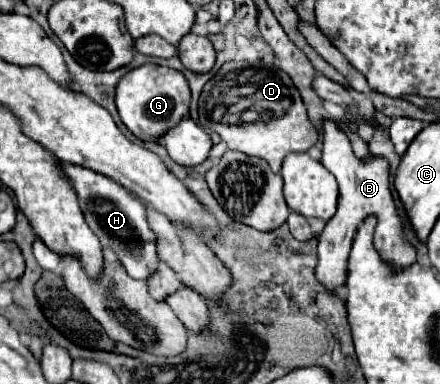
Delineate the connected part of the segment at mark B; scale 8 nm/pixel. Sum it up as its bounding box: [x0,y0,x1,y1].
[316,119,416,287]

